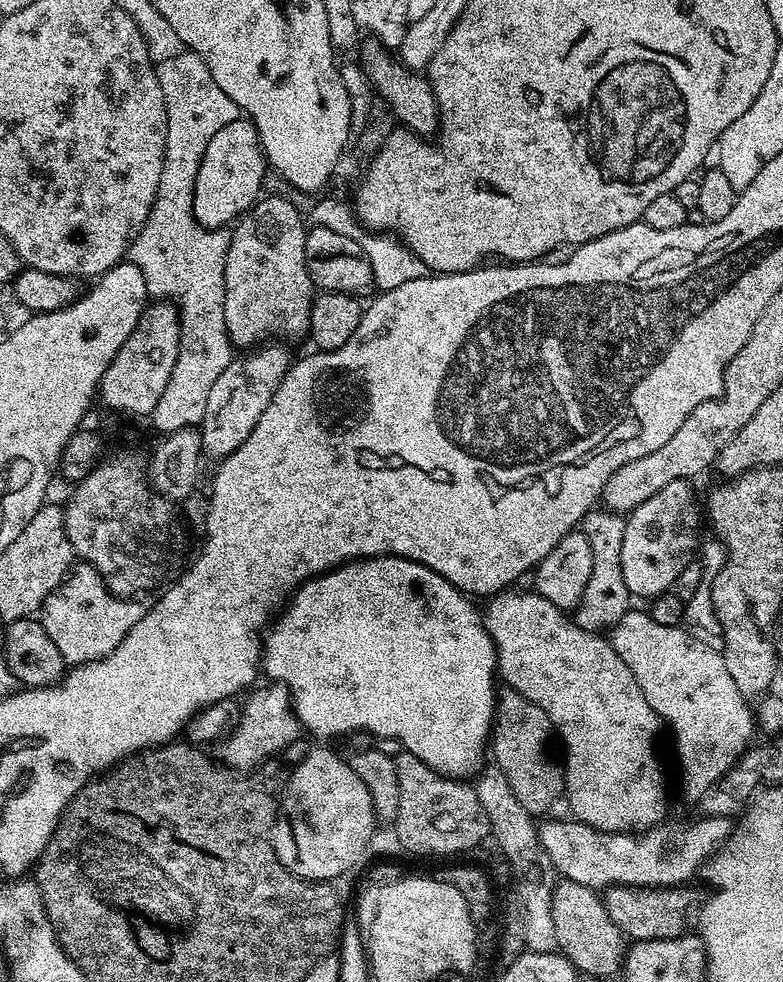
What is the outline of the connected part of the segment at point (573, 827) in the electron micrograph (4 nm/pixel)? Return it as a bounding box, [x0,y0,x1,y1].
[537,816,730,890]

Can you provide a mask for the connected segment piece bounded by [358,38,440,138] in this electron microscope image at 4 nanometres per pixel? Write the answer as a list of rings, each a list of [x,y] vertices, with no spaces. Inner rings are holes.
[[[368,38],[359,45],[360,57],[358,63],[368,76],[375,95],[380,96],[392,107],[392,112],[401,120],[403,127],[409,132],[415,132],[421,138],[428,138],[437,131],[440,122],[440,111],[436,105],[436,95],[432,93],[432,85],[419,71],[406,67],[379,40]]]

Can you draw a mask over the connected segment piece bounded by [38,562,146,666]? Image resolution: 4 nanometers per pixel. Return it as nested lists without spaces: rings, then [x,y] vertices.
[[[80,562],[69,571],[64,580],[44,600],[44,607],[39,613],[38,619],[44,625],[51,641],[58,646],[58,654],[64,659],[65,665],[75,666],[91,660],[101,660],[103,656],[115,650],[118,642],[122,642],[122,638],[126,638],[126,634],[130,634],[130,630],[134,630],[134,622],[138,622],[144,616],[145,605],[140,605],[138,601],[140,600],[136,598],[124,599],[115,596],[94,568]]]

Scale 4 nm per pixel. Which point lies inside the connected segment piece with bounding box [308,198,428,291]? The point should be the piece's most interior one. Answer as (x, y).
(392, 263)

